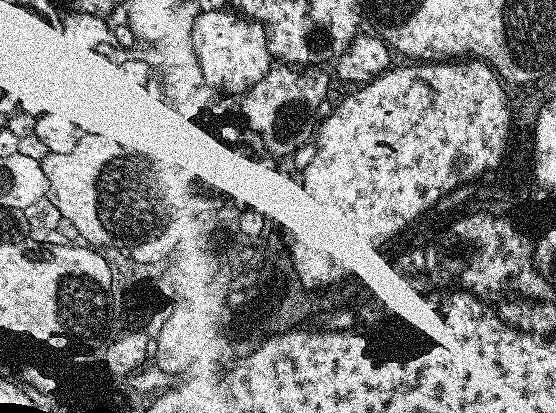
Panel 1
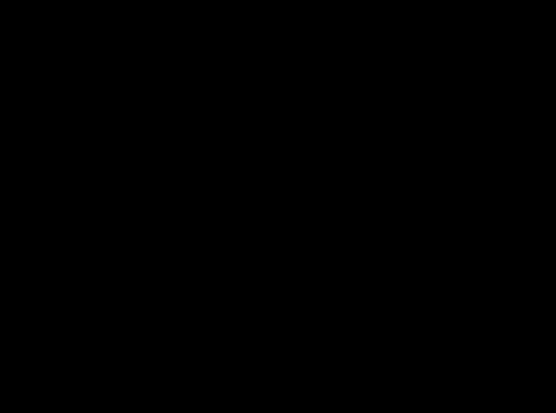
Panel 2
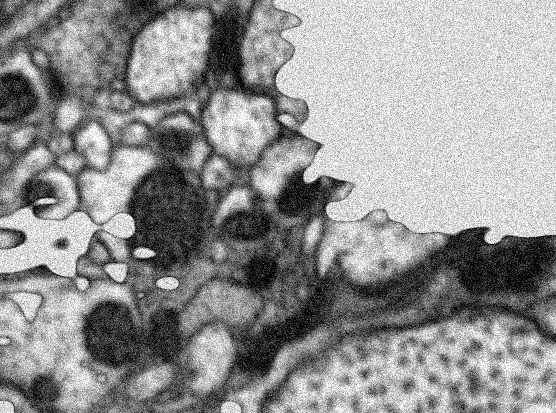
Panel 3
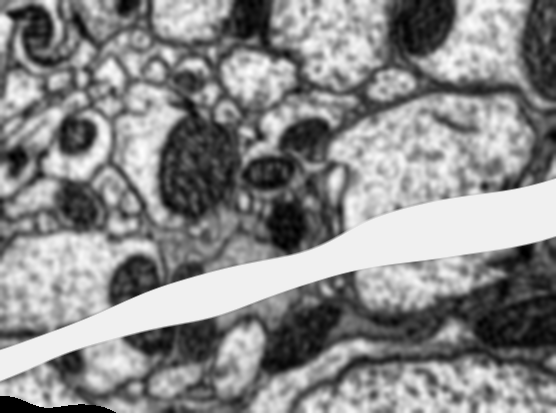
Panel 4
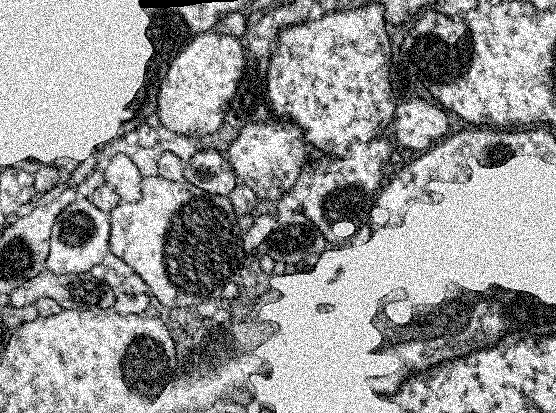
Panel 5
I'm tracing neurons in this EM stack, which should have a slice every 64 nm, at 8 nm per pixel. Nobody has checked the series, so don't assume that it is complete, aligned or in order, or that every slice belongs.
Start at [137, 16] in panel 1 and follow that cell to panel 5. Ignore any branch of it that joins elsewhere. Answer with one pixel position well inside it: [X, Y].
[201, 82]

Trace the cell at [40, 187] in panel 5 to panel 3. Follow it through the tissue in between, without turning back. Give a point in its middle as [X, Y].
[24, 137]

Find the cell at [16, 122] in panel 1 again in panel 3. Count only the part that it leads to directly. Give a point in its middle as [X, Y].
[62, 143]

